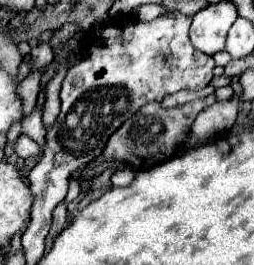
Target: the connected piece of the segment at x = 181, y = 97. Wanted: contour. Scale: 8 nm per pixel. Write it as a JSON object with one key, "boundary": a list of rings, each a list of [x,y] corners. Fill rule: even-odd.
{"boundary":[[[208,85],[208,87],[204,87],[204,89],[196,89],[196,91],[192,91],[192,89],[182,89],[182,91],[178,91],[178,93],[172,93],[172,95],[164,97],[164,99],[162,99],[162,105],[164,105],[164,107],[178,107],[178,105],[184,105],[184,103],[188,103],[188,101],[206,97],[206,95],[210,95],[210,93],[214,93],[214,87],[212,87],[212,85]]]}

